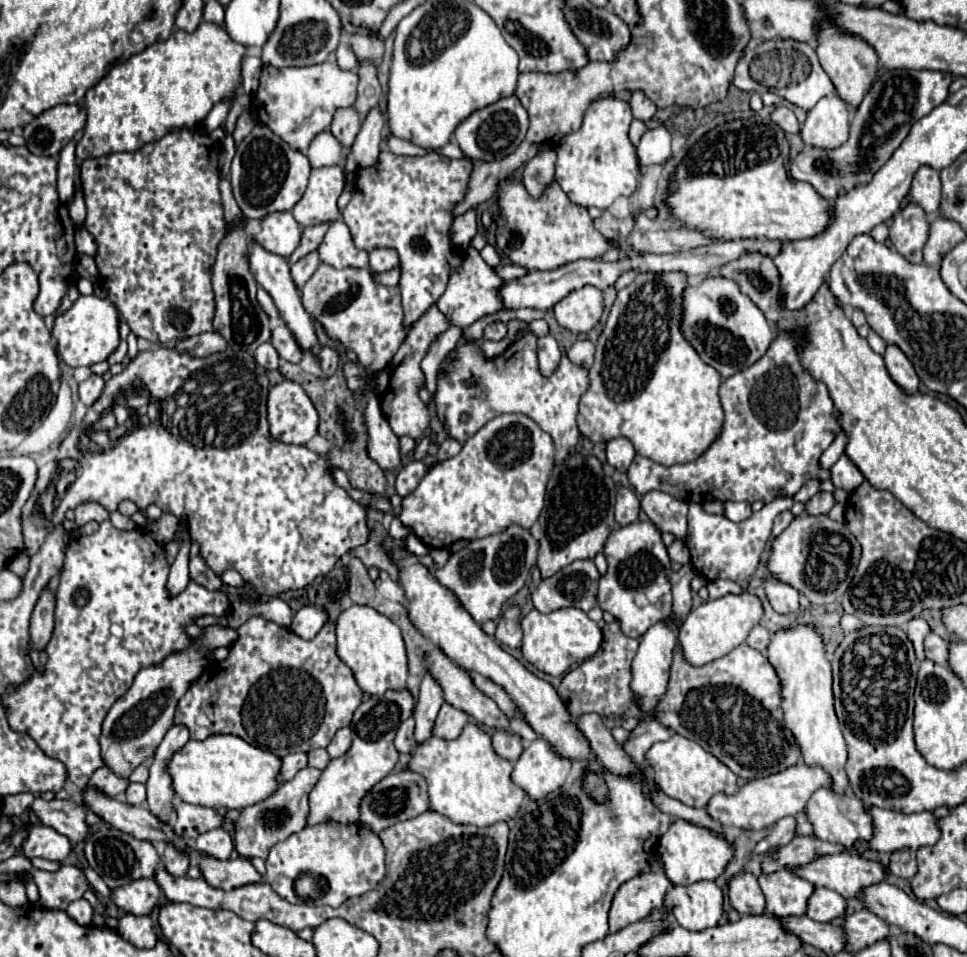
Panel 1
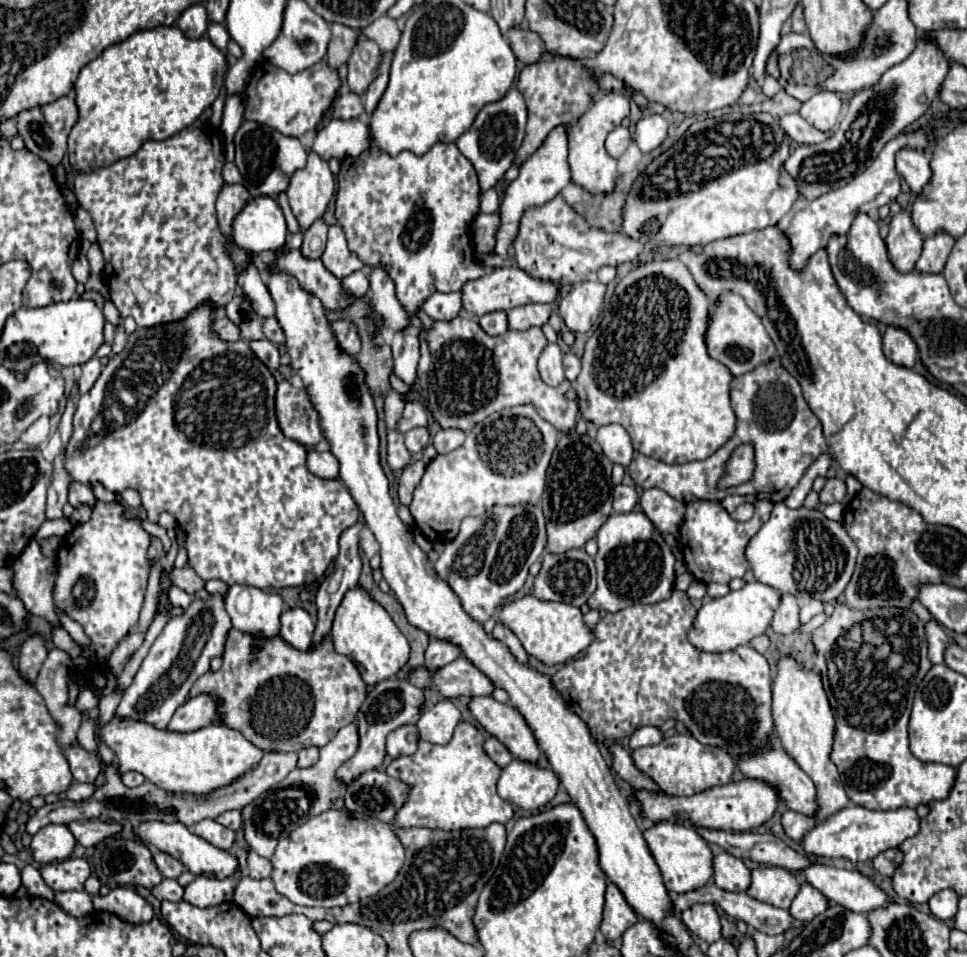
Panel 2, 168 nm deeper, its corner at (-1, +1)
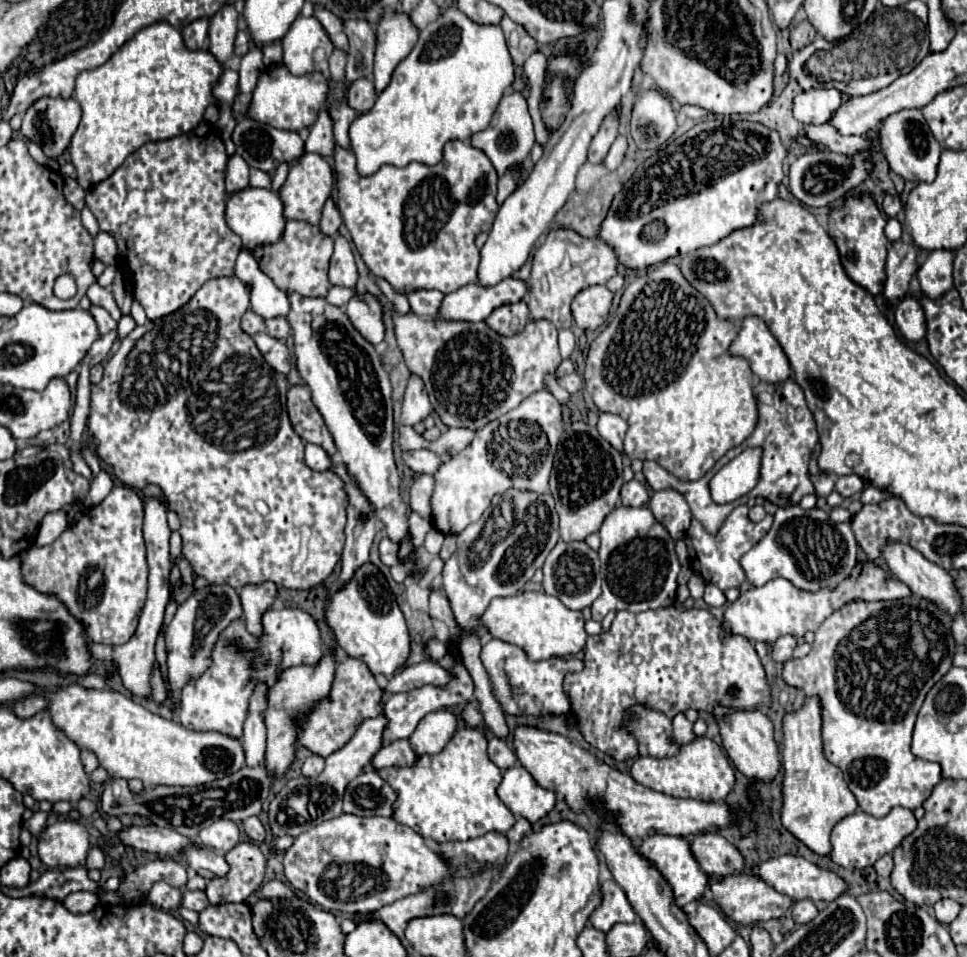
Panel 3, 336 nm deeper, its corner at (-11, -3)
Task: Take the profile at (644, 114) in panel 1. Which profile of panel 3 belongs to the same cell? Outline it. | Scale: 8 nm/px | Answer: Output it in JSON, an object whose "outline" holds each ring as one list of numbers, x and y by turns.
{"outline":[[504,16,500,26,504,30,508,52,514,60,514,66,522,66,526,62,526,58,536,50,536,42,526,34,526,30,522,26,512,22,508,16]]}

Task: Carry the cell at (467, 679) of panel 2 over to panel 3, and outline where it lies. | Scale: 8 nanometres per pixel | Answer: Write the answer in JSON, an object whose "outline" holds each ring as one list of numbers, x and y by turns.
{"outline":[[420,662,412,666,404,666,400,672,396,672,386,686,386,694,398,694,398,692,410,692,414,688,420,688,424,684,444,686,450,680,450,674,436,662]]}

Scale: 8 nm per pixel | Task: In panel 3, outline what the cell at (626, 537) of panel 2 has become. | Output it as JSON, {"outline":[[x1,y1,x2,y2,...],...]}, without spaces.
{"outline":[[618,506,606,516,600,530,600,576,602,594,592,604,592,618,602,622,610,610,644,612,654,608,668,608,676,600,676,576,680,564,674,552,674,540,652,516,648,506,630,508]]}

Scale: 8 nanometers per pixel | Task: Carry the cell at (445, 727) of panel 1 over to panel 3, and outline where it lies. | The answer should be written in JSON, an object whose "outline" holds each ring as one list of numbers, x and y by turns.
{"outline":[[450,710,430,712,430,716,424,716,418,722,418,728,412,732,408,742,416,756,438,754,456,732,456,726,456,716]]}

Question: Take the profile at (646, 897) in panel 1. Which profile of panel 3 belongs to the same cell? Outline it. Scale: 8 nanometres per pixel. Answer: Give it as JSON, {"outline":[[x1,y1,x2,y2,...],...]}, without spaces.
{"outline":[[602,882,602,904,598,904,598,908,590,914,590,924,596,930,608,932,614,924,618,922,634,922,636,912,630,906,624,890,614,882]]}

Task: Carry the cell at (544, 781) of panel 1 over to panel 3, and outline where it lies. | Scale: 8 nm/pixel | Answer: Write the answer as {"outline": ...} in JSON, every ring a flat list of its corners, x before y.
{"outline":[[520,764,502,774,496,794,512,814,526,818,530,824,536,824,554,808,554,792,538,786,532,774]]}

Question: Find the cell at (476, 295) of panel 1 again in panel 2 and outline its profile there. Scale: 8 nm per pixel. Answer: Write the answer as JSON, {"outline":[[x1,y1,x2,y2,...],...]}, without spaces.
{"outline":[[450,292,450,294,432,294,422,310,432,320,454,320,462,312,462,292]]}

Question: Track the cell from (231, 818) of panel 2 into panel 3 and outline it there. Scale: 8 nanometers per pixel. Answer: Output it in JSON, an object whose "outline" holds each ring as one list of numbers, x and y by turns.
{"outline":[[250,816,244,820,244,830,250,836,250,840,256,844,262,844,266,840,266,828,262,826,262,822,256,816]]}

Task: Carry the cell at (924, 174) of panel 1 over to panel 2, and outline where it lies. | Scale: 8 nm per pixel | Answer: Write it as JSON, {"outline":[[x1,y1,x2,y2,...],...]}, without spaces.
{"outline":[[904,148,896,154,896,170,902,174,914,196,920,196,920,192,924,192,924,186,932,178,930,158,924,152,910,148]]}

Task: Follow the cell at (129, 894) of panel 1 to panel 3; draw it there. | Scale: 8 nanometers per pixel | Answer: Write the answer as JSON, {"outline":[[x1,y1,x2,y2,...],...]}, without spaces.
{"outline":[[184,890,182,894,182,906,184,908,190,908,190,910,196,910,196,912,202,912,210,906,206,894,202,890,196,890,196,892,190,892,190,890]]}

